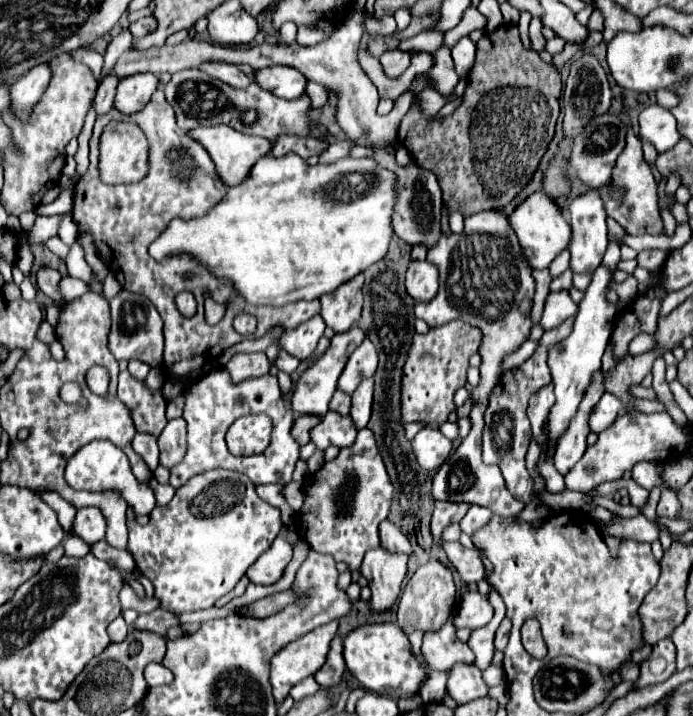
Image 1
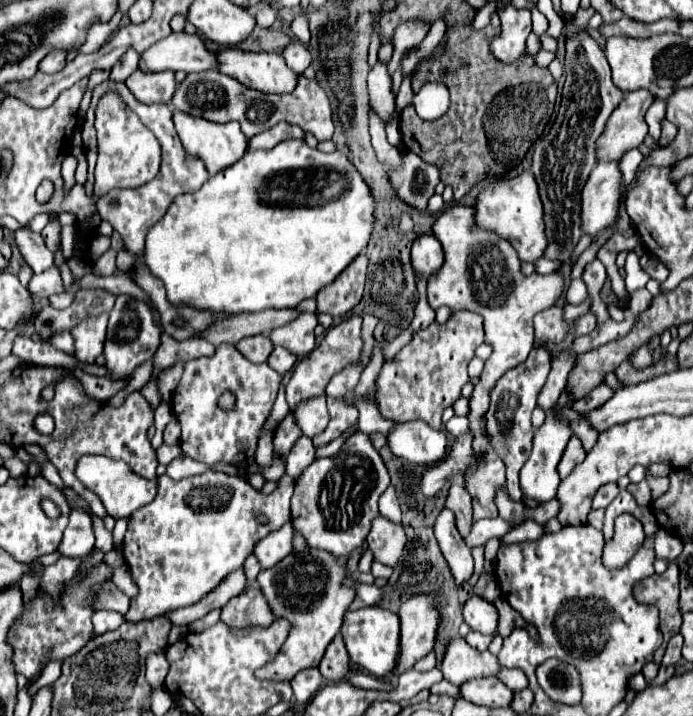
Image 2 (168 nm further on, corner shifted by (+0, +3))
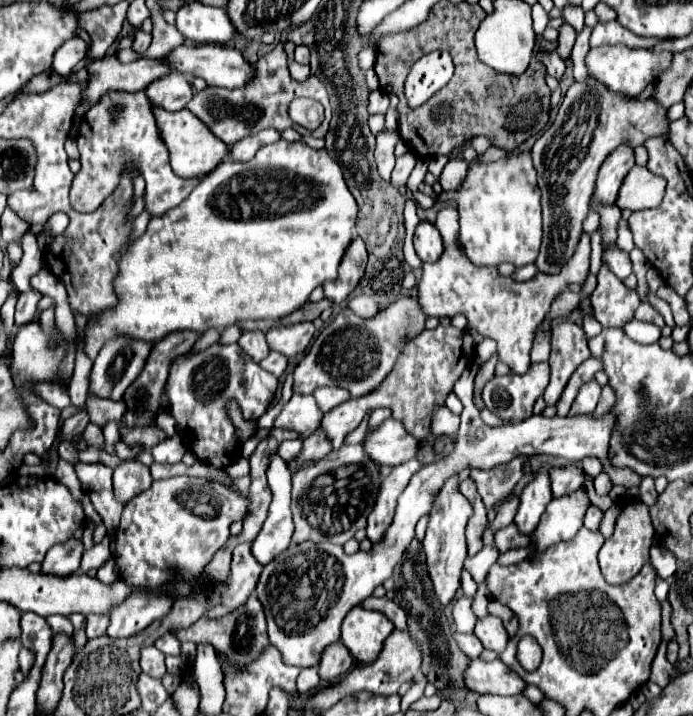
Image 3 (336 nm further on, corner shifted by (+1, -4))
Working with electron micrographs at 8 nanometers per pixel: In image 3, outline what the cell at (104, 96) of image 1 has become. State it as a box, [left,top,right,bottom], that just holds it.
[132,31,150,55]

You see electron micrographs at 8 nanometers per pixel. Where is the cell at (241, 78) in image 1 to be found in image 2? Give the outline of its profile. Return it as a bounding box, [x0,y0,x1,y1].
[139,32,217,72]

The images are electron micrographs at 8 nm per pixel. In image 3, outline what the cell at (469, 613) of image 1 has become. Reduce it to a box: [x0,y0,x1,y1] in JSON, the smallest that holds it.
[474,615,508,653]

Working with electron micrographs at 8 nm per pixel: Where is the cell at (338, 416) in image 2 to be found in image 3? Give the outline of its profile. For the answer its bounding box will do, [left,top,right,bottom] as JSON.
[288,429,330,469]

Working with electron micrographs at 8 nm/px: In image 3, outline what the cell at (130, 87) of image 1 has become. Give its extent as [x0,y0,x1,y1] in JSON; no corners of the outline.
[144,71,194,111]

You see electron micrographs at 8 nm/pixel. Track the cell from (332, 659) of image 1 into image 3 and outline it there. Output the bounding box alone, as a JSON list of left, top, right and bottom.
[318,641,352,681]

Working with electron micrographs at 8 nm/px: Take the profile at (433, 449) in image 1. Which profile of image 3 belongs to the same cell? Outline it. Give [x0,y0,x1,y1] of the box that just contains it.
[366,419,420,465]

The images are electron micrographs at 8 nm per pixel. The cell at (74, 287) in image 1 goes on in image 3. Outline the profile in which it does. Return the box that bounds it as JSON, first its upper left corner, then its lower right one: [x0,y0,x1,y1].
[16,289,42,327]

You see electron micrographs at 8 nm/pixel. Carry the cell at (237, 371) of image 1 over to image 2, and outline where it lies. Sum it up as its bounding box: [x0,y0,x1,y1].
[237,334,273,364]

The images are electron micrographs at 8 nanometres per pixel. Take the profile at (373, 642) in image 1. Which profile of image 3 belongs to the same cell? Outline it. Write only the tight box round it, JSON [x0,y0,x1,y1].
[340,605,394,665]

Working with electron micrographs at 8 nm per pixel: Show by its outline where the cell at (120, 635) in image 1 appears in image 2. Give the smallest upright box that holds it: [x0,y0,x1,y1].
[93,612,125,634]

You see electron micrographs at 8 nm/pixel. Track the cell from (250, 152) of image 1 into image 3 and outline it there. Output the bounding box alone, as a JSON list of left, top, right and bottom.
[154,107,230,179]

